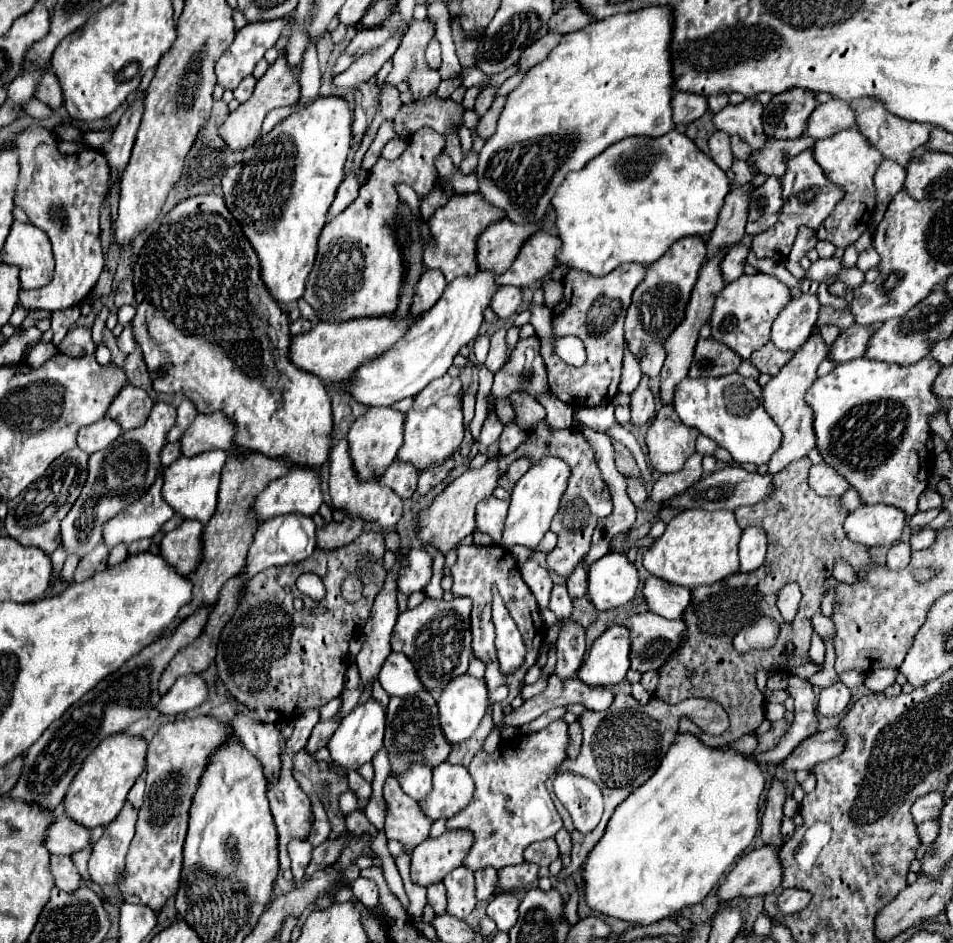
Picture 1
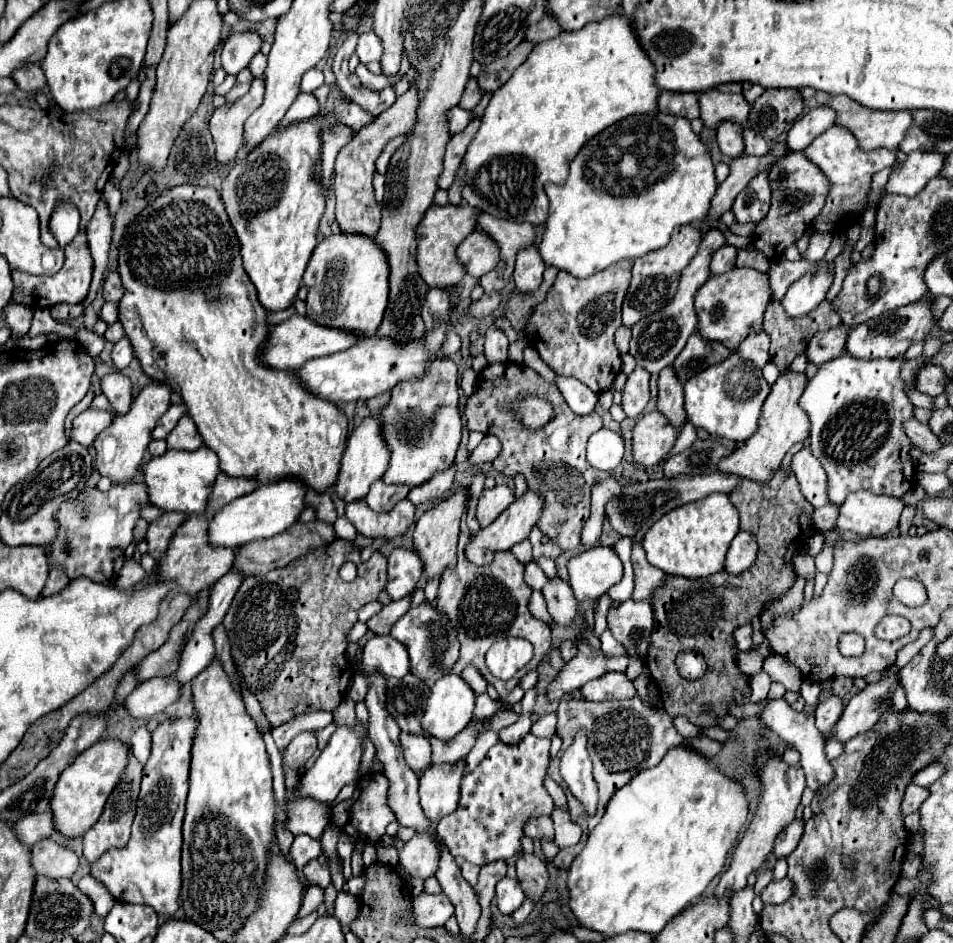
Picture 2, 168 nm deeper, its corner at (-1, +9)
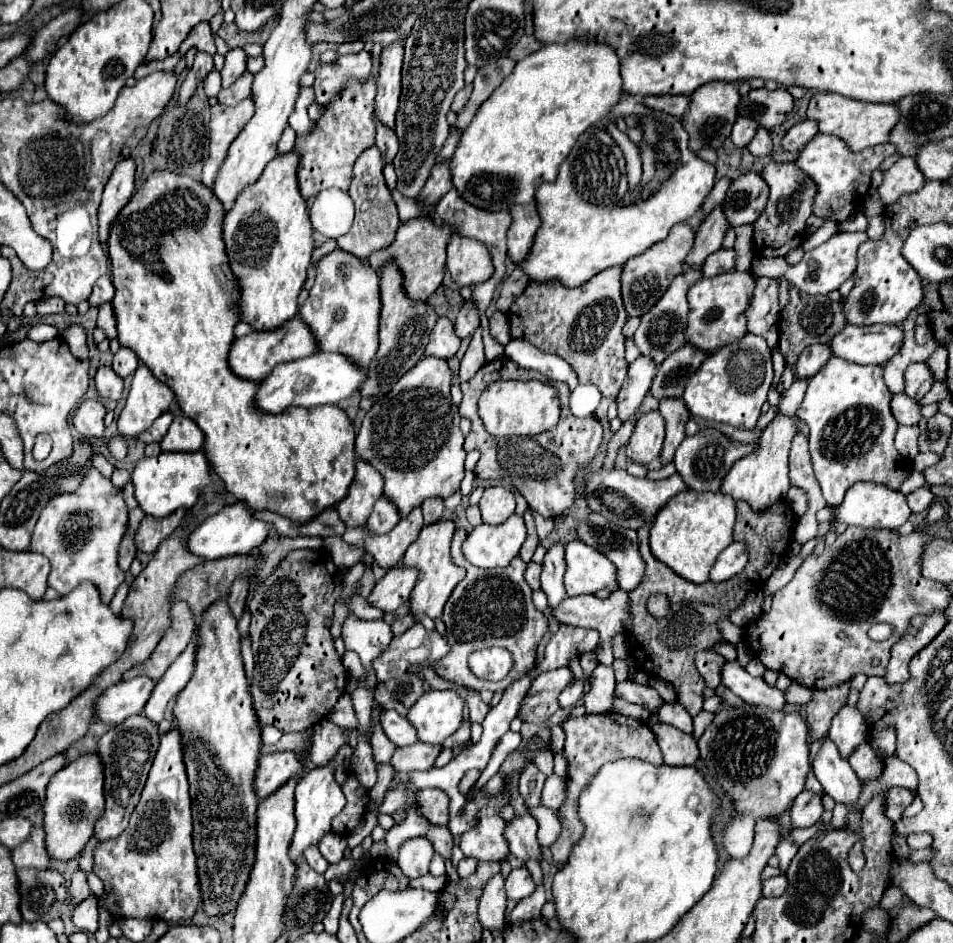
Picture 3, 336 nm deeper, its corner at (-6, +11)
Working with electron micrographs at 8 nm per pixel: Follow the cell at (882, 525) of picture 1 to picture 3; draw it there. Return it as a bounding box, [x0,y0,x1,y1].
[835,482,911,530]

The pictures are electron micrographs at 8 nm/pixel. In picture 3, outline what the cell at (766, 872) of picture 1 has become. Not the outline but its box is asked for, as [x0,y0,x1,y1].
[789,792,823,828]

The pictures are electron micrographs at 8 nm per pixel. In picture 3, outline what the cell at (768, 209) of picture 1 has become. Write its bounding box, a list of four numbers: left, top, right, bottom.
[723,172,769,228]

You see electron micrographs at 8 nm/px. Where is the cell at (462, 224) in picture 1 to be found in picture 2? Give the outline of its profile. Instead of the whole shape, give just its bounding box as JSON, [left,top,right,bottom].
[416,206,478,288]

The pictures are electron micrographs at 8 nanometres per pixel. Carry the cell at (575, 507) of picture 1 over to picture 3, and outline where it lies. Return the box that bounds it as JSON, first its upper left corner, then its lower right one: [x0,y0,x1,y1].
[459,356,603,518]

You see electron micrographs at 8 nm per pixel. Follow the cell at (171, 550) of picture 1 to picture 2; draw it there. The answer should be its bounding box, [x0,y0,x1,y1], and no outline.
[146,512,186,560]

